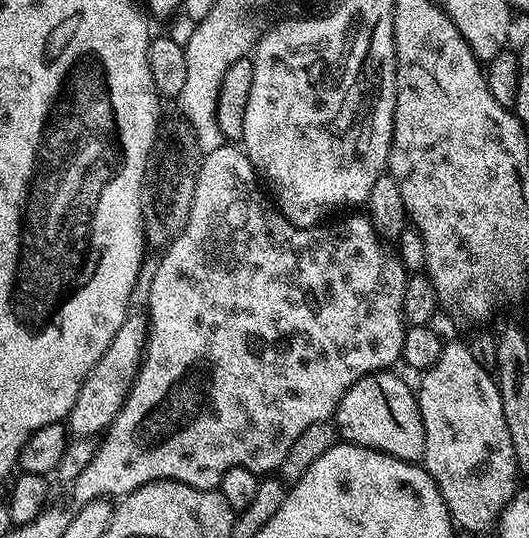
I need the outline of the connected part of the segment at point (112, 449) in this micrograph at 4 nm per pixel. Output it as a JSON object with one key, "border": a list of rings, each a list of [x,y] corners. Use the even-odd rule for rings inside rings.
{"border":[[[224,144],[201,155],[190,219],[170,245],[165,247],[163,254],[166,255],[159,260],[158,267],[154,270],[154,279],[150,282],[148,333],[142,365],[138,367],[138,377],[131,384],[126,403],[114,417],[110,429],[105,431],[104,437],[97,443],[92,460],[88,460],[88,468],[84,468],[84,472],[80,472],[80,476],[76,476],[72,483],[75,503],[121,500],[149,482],[183,482],[192,488],[217,490],[224,472],[237,466],[248,468],[259,476],[269,475],[281,467],[284,456],[288,456],[292,444],[300,436],[300,432],[308,428],[308,424],[325,422],[333,415],[338,409],[338,401],[348,388],[352,388],[352,384],[356,384],[356,380],[385,371],[402,357],[407,327],[402,305],[408,271],[402,267],[397,253],[391,247],[389,250],[386,247],[389,245],[379,238],[369,217],[365,213],[354,212],[351,213],[354,214],[351,218],[334,222],[331,226],[319,224],[307,228],[292,225],[272,201],[271,195],[264,192],[260,185],[260,175],[246,151],[234,146]]]}

